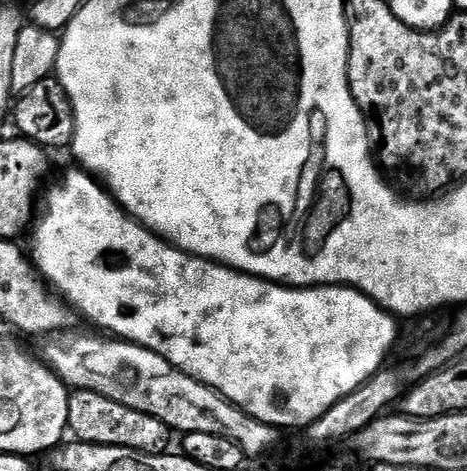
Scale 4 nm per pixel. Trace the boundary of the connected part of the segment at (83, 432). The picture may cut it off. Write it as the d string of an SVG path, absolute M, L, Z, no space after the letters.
M83 389L73 390L68 403L69 432L77 441L90 445L122 446L146 454L160 454L169 450L172 431L155 416L135 411L122 403L113 402L104 395Z

